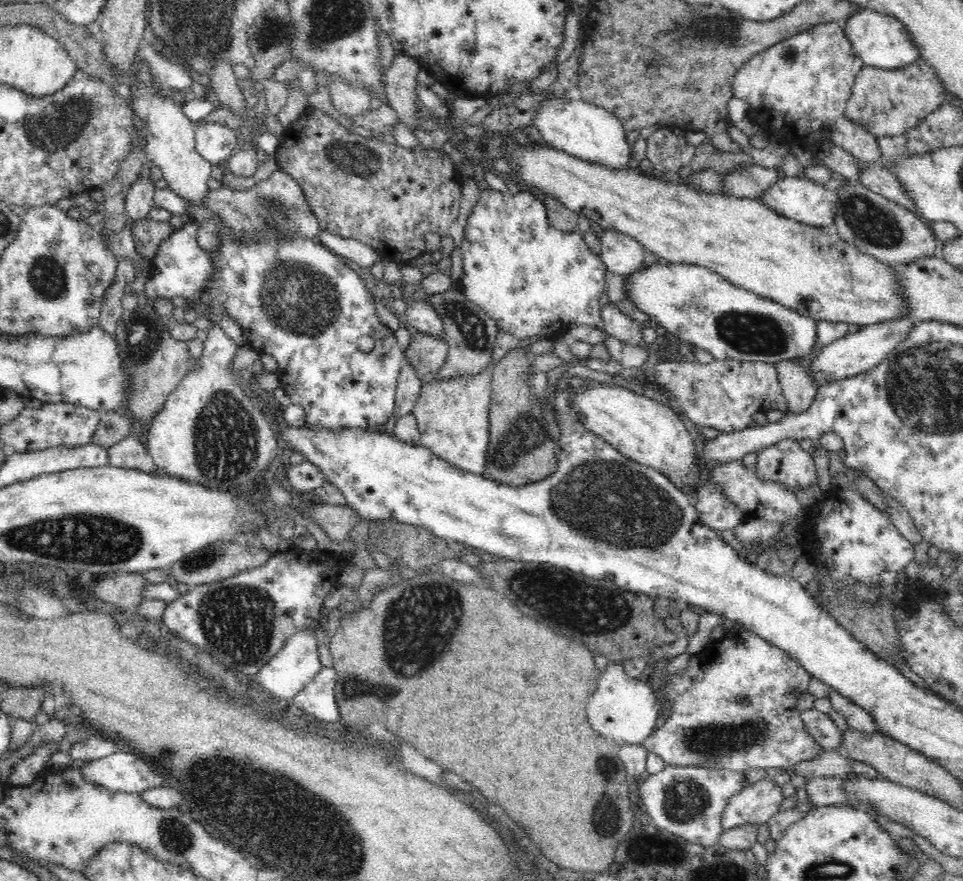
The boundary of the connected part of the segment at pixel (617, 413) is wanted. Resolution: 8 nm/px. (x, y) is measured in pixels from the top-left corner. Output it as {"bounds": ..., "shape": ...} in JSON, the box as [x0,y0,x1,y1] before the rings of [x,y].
{"bounds":[571,382,700,487],"shape":[[[590,382],[586,387],[572,388],[572,392],[571,408],[581,423],[614,449],[642,466],[664,473],[668,478],[677,478],[684,487],[698,482],[700,462],[696,445],[686,430],[686,420],[680,411],[614,384]]]}

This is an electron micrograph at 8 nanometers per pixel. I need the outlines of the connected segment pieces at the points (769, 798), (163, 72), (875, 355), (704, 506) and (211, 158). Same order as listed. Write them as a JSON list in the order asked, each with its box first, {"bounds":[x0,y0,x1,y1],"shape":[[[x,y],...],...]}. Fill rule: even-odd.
[{"bounds":[722,776,784,830],"shape":[[[764,776],[760,782],[754,782],[733,794],[722,811],[722,828],[728,830],[746,823],[766,824],[774,814],[778,814],[784,798],[774,777]]]},{"bounds":[137,43,192,97],"shape":[[[142,43],[140,46],[137,60],[150,67],[155,82],[178,90],[181,97],[191,89],[192,79],[188,75],[188,68],[164,58],[163,54],[158,54],[154,48],[150,48],[147,44]]]},{"bounds":[810,316,916,387],"shape":[[[910,316],[893,321],[882,321],[877,325],[861,326],[856,332],[849,332],[844,338],[824,346],[818,356],[812,357],[810,376],[817,386],[821,387],[872,370],[898,346],[898,342],[902,342],[910,334],[914,326],[916,326],[916,320]]]},{"bounds":[693,482,744,530],"shape":[[[715,482],[700,486],[693,503],[699,519],[712,530],[730,530],[744,522],[740,509],[723,495]]]},{"bounds":[195,124,238,166],"shape":[[[218,124],[201,125],[195,130],[198,154],[212,165],[224,166],[238,142],[238,131]]]}]

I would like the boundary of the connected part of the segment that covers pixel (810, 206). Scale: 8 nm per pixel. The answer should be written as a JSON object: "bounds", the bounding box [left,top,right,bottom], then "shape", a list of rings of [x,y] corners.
{"bounds":[759,176,838,230],"shape":[[[781,176],[778,182],[770,186],[759,198],[762,204],[786,218],[803,222],[810,226],[822,227],[833,230],[833,222],[837,213],[838,194],[828,189],[823,184],[812,183],[804,176],[802,179]]]}

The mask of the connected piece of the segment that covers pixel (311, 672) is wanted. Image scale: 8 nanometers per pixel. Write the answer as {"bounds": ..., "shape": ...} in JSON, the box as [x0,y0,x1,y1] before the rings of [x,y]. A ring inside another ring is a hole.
{"bounds":[253,626,323,702],"shape":[[[308,626],[300,632],[296,632],[295,636],[282,648],[282,651],[274,655],[274,658],[253,676],[264,692],[267,691],[275,698],[291,702],[300,690],[304,690],[304,686],[308,686],[314,680],[318,671],[323,669],[318,657],[315,629],[316,627]]]}

